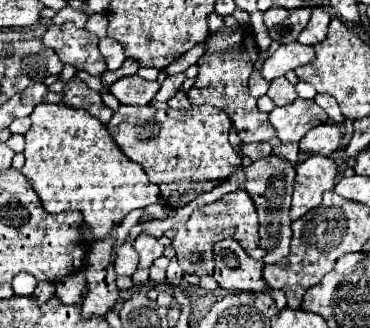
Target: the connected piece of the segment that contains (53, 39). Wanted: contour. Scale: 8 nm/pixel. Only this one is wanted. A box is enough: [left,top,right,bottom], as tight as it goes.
[42,24,106,74]

